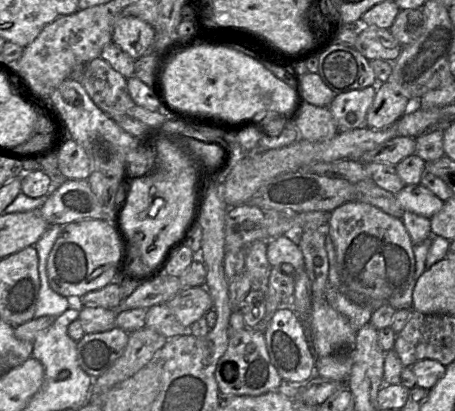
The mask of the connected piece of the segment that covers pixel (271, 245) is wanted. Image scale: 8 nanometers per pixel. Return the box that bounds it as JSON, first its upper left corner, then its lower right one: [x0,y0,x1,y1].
[267,235,304,279]

